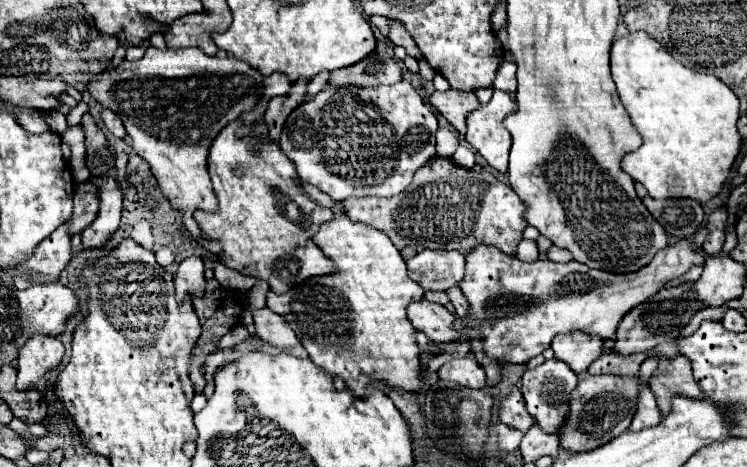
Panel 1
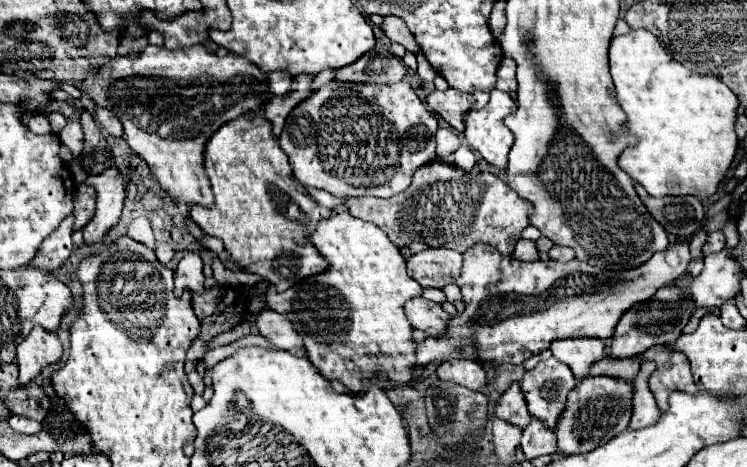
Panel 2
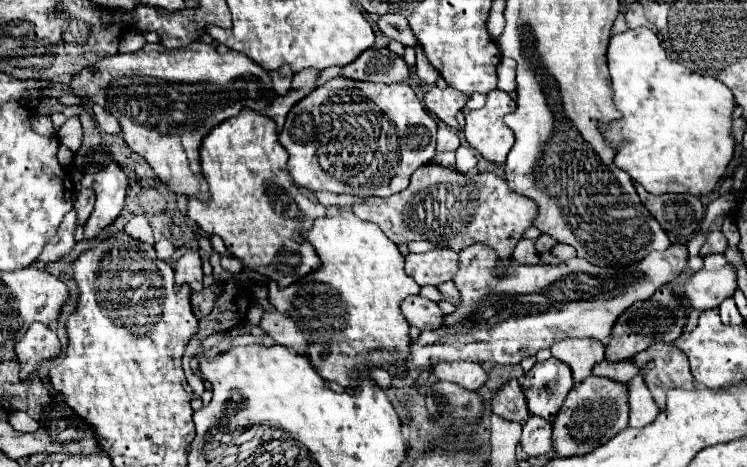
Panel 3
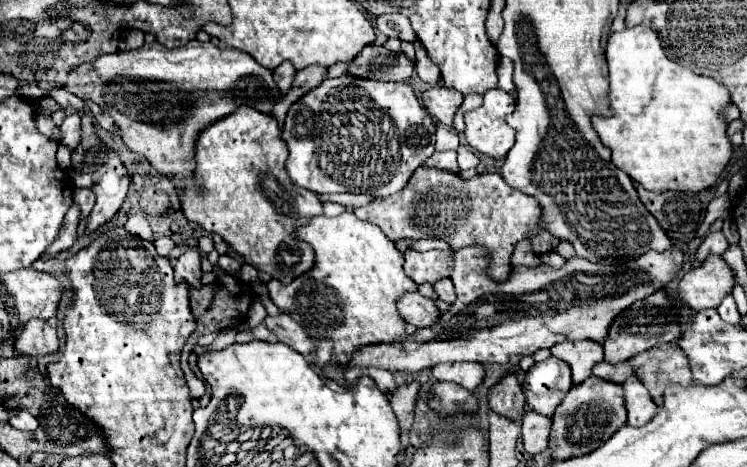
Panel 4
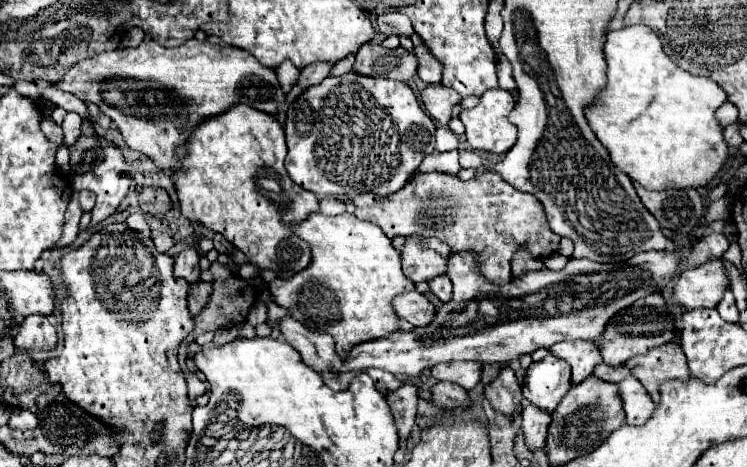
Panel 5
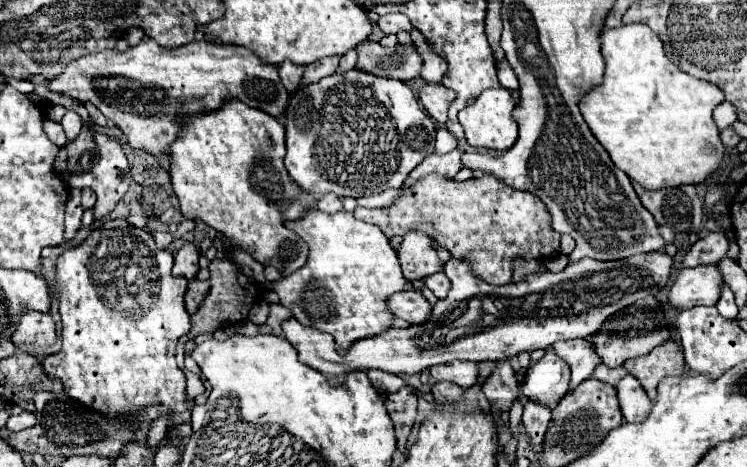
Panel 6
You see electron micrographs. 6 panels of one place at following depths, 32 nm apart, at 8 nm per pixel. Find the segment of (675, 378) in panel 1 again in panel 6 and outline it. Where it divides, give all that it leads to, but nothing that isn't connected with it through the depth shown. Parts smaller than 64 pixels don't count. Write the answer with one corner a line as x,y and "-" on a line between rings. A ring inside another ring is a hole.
668,340
640,358
624,362
624,368
640,380
652,400
656,400
656,386
664,376
684,374
684,356
676,342

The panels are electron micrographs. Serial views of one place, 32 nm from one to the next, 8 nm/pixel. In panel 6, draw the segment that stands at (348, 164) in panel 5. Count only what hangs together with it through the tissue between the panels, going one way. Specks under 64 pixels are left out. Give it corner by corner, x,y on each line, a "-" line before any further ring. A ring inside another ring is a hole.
352,68
348,72
326,76
316,84
300,86
288,102
286,110
286,156
284,164
292,180
312,194
334,192
336,196
370,196
386,188
402,186
404,178
434,152
436,126
420,108
412,90
392,78
370,76

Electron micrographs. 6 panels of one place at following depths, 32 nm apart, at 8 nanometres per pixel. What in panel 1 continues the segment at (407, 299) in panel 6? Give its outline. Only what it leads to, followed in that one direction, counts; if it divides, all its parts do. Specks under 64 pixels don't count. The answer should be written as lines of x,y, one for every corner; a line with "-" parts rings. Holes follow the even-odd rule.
414,300
408,308
408,320
416,330
422,330
434,342
450,342
456,340
458,334
452,328
454,314
450,314
444,306
428,302
428,300

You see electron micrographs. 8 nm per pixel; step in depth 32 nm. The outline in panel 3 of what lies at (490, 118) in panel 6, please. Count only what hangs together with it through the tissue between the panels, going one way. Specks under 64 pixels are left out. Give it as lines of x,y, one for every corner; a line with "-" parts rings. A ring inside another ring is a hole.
492,90
486,94
484,108
466,114
464,136
486,160
506,162
506,154
514,146
514,132
504,124
504,116
514,108
516,102
508,92

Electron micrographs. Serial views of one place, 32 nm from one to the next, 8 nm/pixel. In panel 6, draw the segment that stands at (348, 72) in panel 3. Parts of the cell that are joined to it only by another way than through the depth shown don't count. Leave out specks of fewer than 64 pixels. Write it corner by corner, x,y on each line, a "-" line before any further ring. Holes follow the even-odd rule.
366,40
364,44
356,46
358,50
358,68
372,72
374,76
386,76
396,80
412,80
420,74
422,58
416,52
416,46
394,46
384,48
378,42

